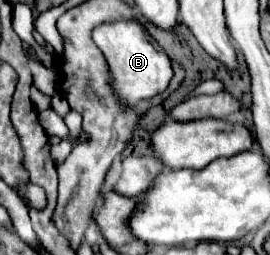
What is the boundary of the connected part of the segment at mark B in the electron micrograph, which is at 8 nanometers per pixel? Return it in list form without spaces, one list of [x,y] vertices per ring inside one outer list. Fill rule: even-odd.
[[[115,19],[111,23],[101,23],[93,31],[93,41],[105,55],[109,73],[113,77],[111,87],[117,99],[125,101],[127,107],[135,107],[143,99],[153,99],[169,87],[173,77],[171,59],[137,19]]]

